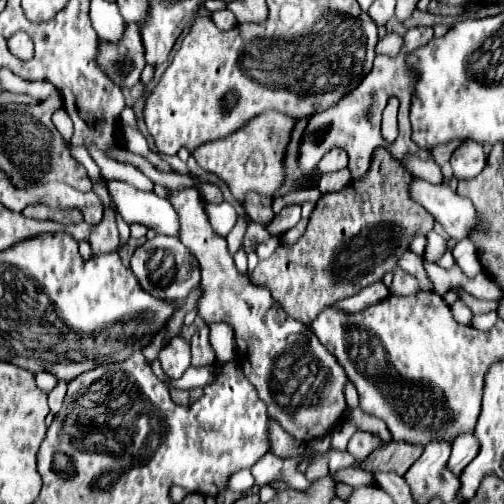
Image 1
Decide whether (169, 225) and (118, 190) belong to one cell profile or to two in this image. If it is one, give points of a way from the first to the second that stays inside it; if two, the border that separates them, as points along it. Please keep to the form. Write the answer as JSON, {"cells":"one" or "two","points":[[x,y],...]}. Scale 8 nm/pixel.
{"cells":"one","points":[[142,213]]}

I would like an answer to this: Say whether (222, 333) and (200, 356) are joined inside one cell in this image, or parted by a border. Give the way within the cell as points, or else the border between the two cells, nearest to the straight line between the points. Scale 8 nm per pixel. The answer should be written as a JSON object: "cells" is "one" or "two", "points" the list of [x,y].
{"cells":"two","points":[[209,325],[209,341],[214,349],[215,363]]}

